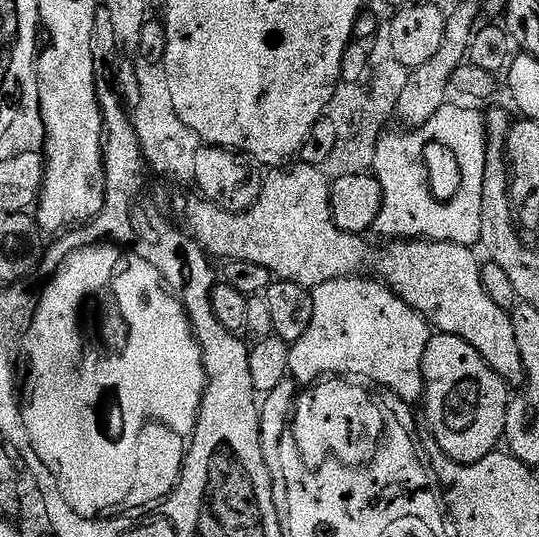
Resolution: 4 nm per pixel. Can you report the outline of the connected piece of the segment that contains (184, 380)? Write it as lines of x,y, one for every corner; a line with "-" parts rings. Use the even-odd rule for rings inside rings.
108,243
83,246
74,263
69,264
60,276
52,275
49,287
44,292
39,292
37,312
34,313
32,325
35,339
37,335
37,345
44,348
40,351
41,359
33,361
32,372
28,375
28,393
26,389
26,402
23,404
27,432
30,433
33,452
38,453
46,469
54,473
58,485
62,485
64,489
66,499
84,513
94,513
98,509
114,505
126,495
136,497
138,493
144,493
144,501
156,499
157,495
167,499
181,479
184,459
188,455
188,436
196,429
200,402
204,398
204,358
192,333
192,325
188,321
188,312
184,310
183,302
165,286
154,265
147,263
141,255
124,255
122,250
124,249

